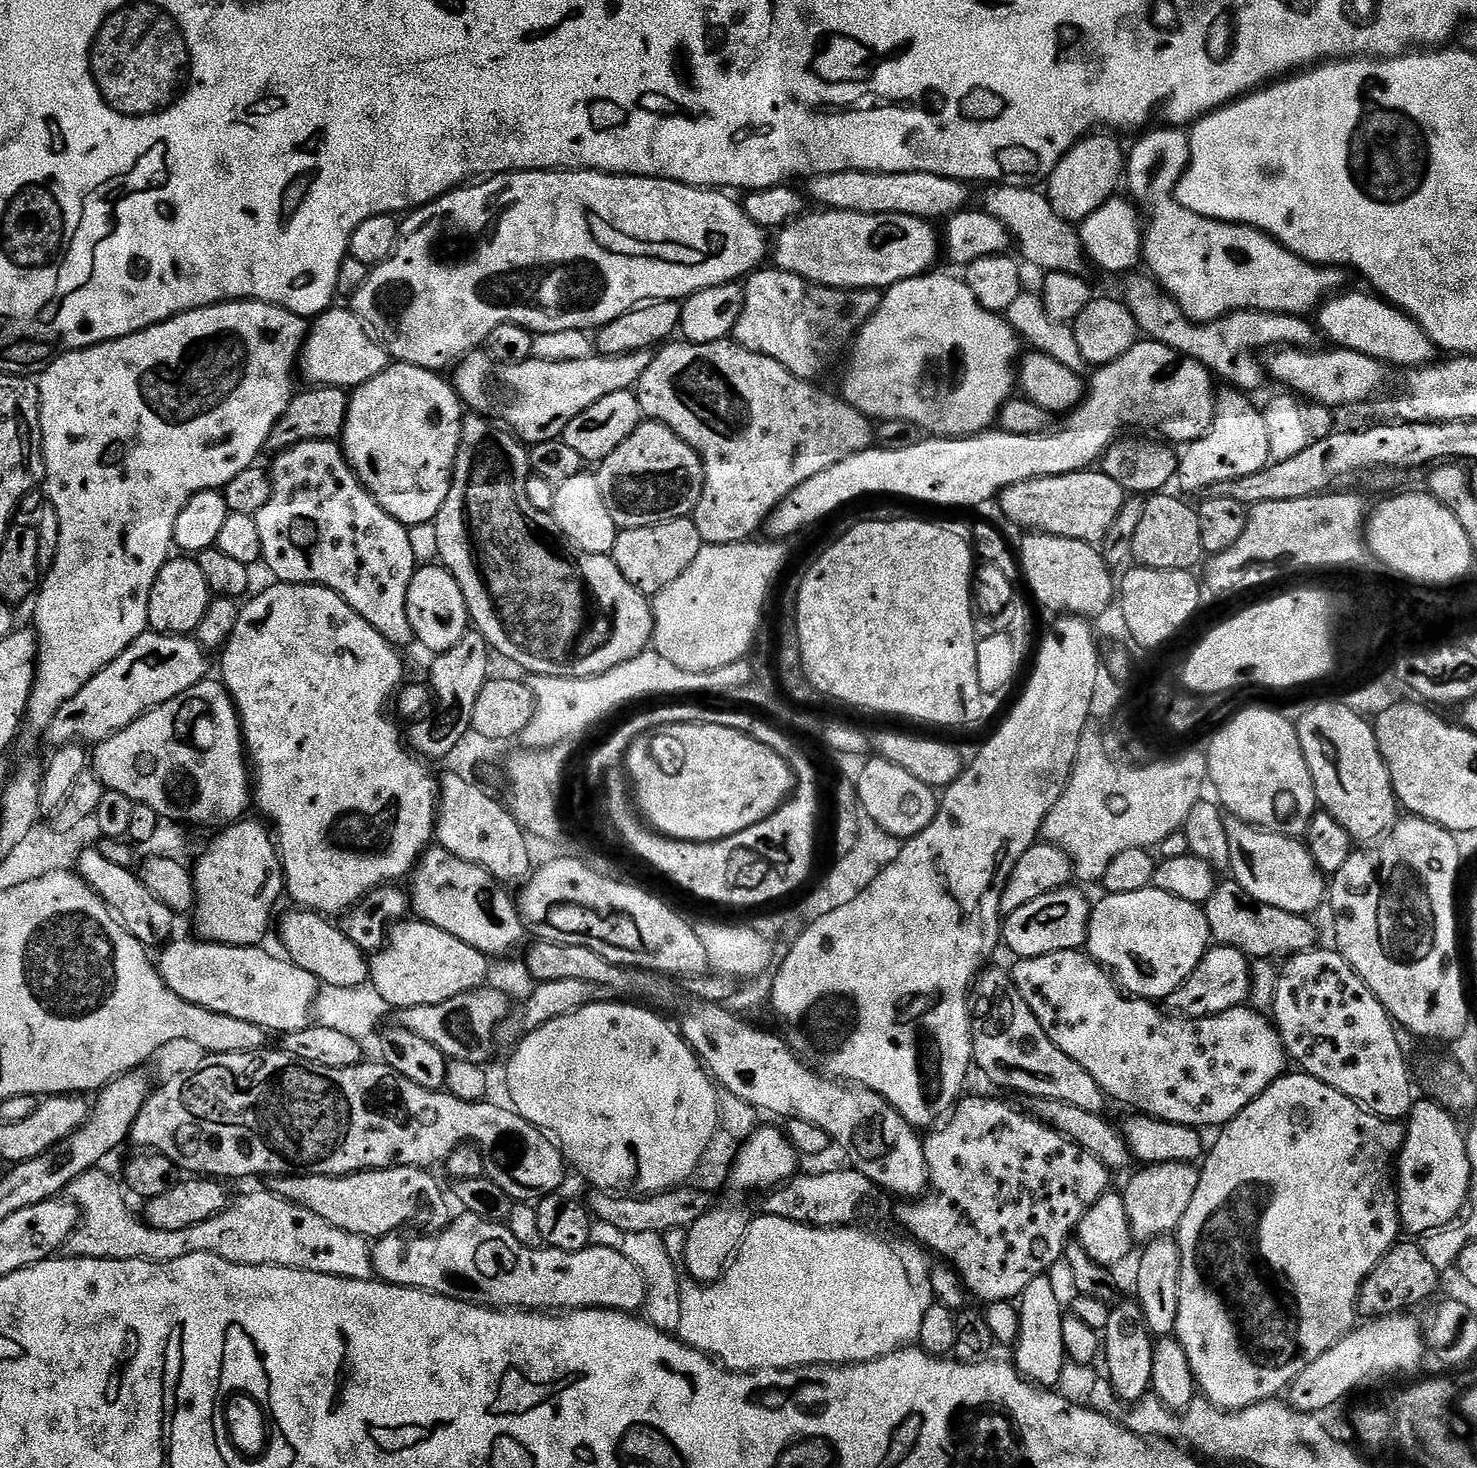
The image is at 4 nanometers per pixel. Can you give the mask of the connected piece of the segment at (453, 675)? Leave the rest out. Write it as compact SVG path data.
M469 630L465 632L462 639L454 646L450 646L450 650L439 653L435 657L436 660L432 664L432 680L430 687L434 693L434 709L436 708L436 716L431 714L425 715L423 718L417 719L412 729L407 729L406 744L413 752L419 754L425 761L444 762L448 752L453 749L464 734L471 729L472 715L474 714L474 706L478 702L478 694L482 694L482 686L486 686L486 682L490 679L488 667L492 664L493 649L488 647L486 638L481 632Z

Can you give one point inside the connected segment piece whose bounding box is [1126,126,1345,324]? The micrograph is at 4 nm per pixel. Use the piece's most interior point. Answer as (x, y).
(1212, 268)

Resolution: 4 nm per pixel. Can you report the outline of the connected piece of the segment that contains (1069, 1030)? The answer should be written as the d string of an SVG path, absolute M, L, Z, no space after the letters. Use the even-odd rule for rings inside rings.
M1084 950L1059 952L1058 954L1050 954L1049 956L1034 958L1033 960L1020 960L1016 962L1013 968L1010 968L1010 975L1012 981L1016 984L1016 989L1022 994L1026 1006L1030 1006L1034 1018L1038 1018L1042 1030L1046 1030L1046 1034L1054 1042L1054 1046L1058 1046L1058 1050L1062 1050L1067 1056L1074 1058L1074 1062L1078 1062L1078 1066L1086 1069L1090 1074L1090 1078L1094 1078L1094 1082L1098 1082L1098 1086L1104 1091L1105 1096L1113 1101L1121 1100L1122 1103L1129 1104L1132 1107L1129 1109L1146 1116L1152 1116L1155 1120L1174 1122L1175 1124L1190 1126L1197 1130L1216 1127L1216 1129L1219 1129L1221 1126L1229 1124L1250 1101L1259 1098L1285 1071L1286 1053L1283 1044L1280 1042L1280 1033L1277 1032L1275 1023L1263 1011L1257 1010L1255 1007L1241 1006L1231 1008L1225 1012L1218 1013L1216 1016L1207 1016L1201 1020L1177 1018L1172 1014L1163 1016L1156 1009L1159 1007L1153 1001L1125 998L1121 989L1114 983L1113 977L1105 969L1101 968Z

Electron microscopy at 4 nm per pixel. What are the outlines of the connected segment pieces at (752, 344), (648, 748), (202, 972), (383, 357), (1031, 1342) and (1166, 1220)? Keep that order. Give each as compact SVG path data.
M775 266L768 267L751 273L743 281L744 305L732 336L746 350L774 358L774 362L786 366L790 374L803 380L819 381L819 376L835 362L836 355L853 343L860 327L876 313L882 299L881 293L875 288L825 288L822 284L781 272Z
M668 724L655 729L654 734L645 734L632 741L628 747L626 757L626 779L630 785L631 795L634 797L637 812L640 813L649 829L655 830L661 836L669 836L672 840L689 840L695 844L708 844L712 840L721 840L727 836L738 834L758 822L762 822L770 814L774 814L780 805L792 795L794 791L794 777L791 766L782 759L770 746L764 745L755 738L748 736L738 729L714 724Z
M199 938L191 939L173 939L163 945L160 960L158 956L160 977L175 996L218 1016L254 1022L254 1026L262 1026L270 1034L300 1034L309 1027L316 1007L316 994L322 987L310 970L302 970L289 959L270 958L270 954L258 946L231 948Z
M333 306L315 317L300 350L298 372L308 379L309 385L351 390L382 374L389 363L388 349L364 327L355 311L351 307Z
M1045 1274L1034 1278L1030 1286L1018 1298L1020 1313L1020 1333L1016 1336L1014 1367L1025 1380L1036 1386L1056 1386L1066 1365L1062 1322L1066 1315L1060 1309L1060 1296L1052 1285L1051 1275Z
M1150 1164L1133 1171L1128 1185L1122 1188L1124 1205L1126 1206L1126 1218L1130 1222L1133 1241L1151 1242L1167 1237L1179 1229L1182 1218L1190 1206L1190 1198L1194 1198L1194 1190L1198 1190L1199 1171L1191 1164Z

